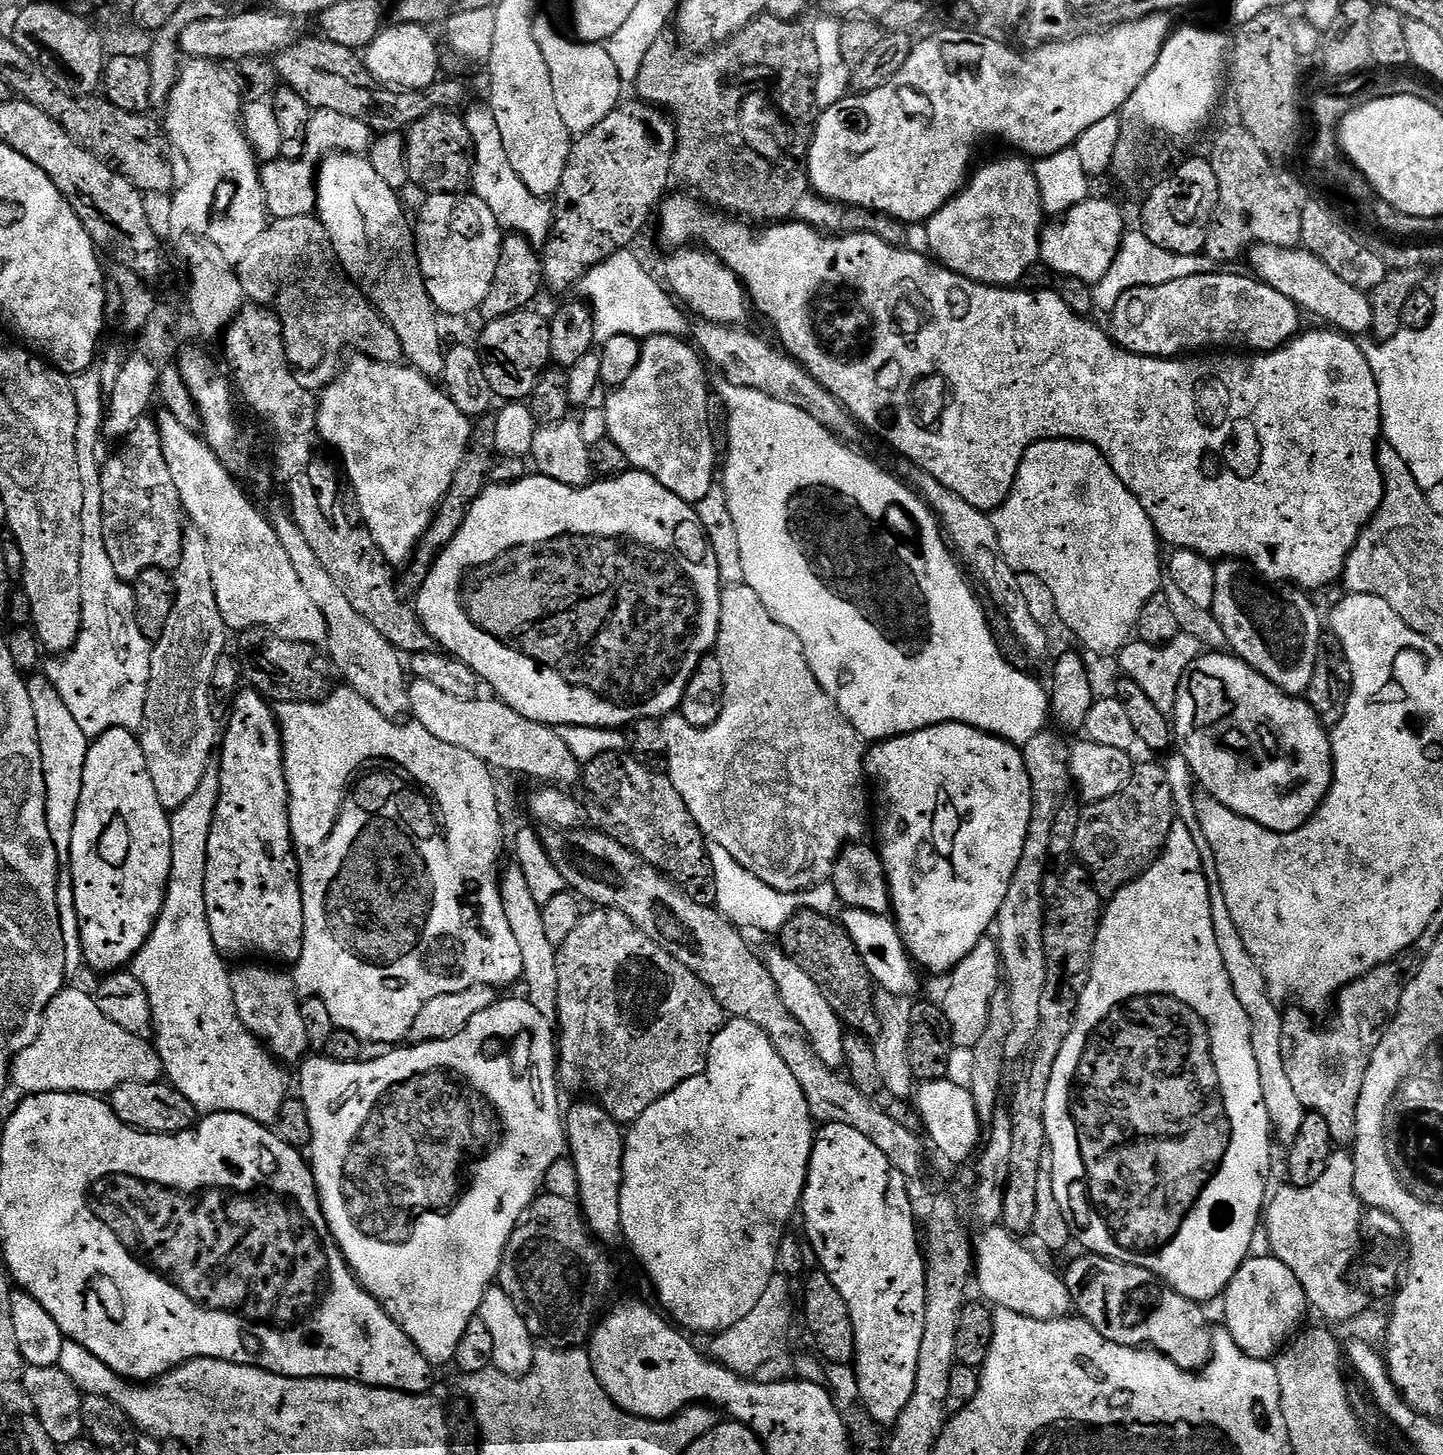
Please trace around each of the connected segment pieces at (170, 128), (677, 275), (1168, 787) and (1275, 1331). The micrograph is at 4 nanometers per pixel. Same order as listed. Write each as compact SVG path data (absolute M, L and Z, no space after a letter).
M215 60L185 63L168 99L162 127L169 145L180 151L188 167L189 180L171 197L173 222L180 228L209 228L216 232L214 242L224 255L239 258L264 233L270 217L260 181L261 165L242 119L242 88L224 68Z
M684 246L673 252L676 253L669 258L668 265L664 268L665 274L668 275L666 284L671 295L693 317L696 315L700 320L729 326L743 325L743 320L747 318L748 312L750 313L750 301L743 284L732 271L717 256L696 246Z
M1137 763L1130 782L1126 782L1118 794L1089 803L1083 809L1072 851L1075 859L1087 868L1097 890L1102 894L1115 894L1154 866L1164 852L1172 824L1177 819L1176 796L1167 770L1156 764Z
M1273 1255L1248 1257L1222 1294L1225 1329L1248 1357L1267 1360L1301 1329L1306 1312L1310 1310L1305 1290L1294 1272Z

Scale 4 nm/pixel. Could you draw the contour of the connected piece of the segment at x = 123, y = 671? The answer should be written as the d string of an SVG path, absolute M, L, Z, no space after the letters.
M89 370L71 377L72 393L78 406L78 434L76 453L78 454L78 474L82 478L82 626L74 646L59 658L52 658L46 669L48 681L62 694L74 722L78 722L82 734L89 738L100 736L111 728L124 728L128 732L139 733L144 727L144 707L150 682L150 658L153 641L147 640L136 621L136 599L132 584L114 574L110 554L106 554L106 542L102 534L102 482L100 481L101 461L96 461L96 447L102 441L102 429L106 415L106 393L100 381L99 371Z

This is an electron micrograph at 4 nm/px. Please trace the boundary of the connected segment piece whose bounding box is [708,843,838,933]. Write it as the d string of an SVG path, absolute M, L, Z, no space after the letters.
M709 843L708 853L710 862L714 866L714 878L716 879L716 903L721 916L731 920L737 928L749 930L757 928L760 932L779 933L794 918L796 912L823 912L831 913L832 907L837 907L836 891L831 882L816 884L813 888L806 888L803 892L779 892L766 882L754 878L752 872L747 872L744 867L735 860L722 846Z

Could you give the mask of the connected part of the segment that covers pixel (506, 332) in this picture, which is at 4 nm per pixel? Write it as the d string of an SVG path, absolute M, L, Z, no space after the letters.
M533 310L515 312L497 320L487 321L480 332L478 351L482 358L482 370L490 382L493 397L504 402L524 402L531 397L534 386L552 364L550 354L550 320Z

